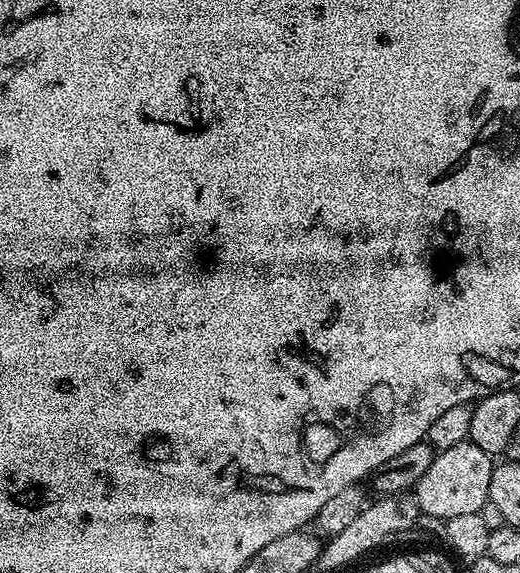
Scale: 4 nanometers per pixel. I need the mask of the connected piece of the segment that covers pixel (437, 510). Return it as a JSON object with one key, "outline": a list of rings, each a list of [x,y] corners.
{"outline":[[[470,439],[450,448],[440,449],[434,455],[431,466],[427,466],[427,474],[419,478],[415,489],[420,515],[444,522],[456,518],[458,514],[480,512],[481,507],[489,503],[489,487],[494,467],[494,457],[479,450],[479,446],[475,446]]]}

